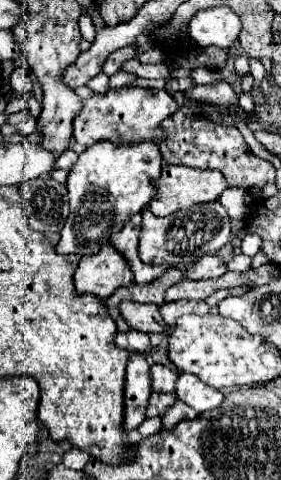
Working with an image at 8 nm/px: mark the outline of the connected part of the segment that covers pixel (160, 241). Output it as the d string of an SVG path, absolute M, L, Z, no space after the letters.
M219 201L199 203L197 207L173 213L169 217L157 217L149 211L149 207L143 207L141 215L143 225L139 235L139 257L147 265L167 263L171 267L185 269L199 257L219 251L231 239L231 219Z

